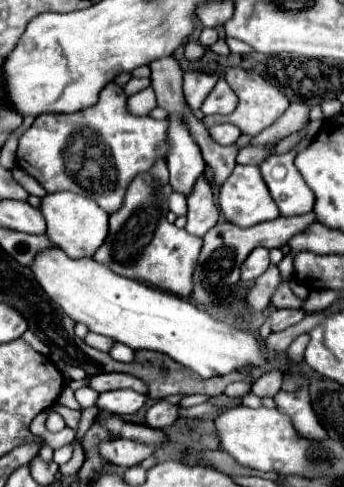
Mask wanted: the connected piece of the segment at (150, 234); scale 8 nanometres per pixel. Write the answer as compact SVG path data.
M161 160L149 172L135 176L127 188L121 210L109 216L109 234L93 258L119 276L143 280L149 286L187 298L193 290L191 278L203 242L167 222L165 214L169 210L167 200L171 192L169 170Z

